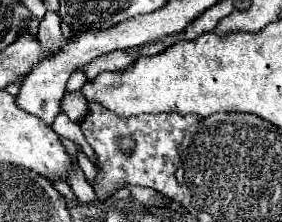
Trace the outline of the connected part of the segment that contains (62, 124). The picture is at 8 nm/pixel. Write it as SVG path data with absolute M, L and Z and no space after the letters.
M60 113L60 115L56 117L56 121L54 121L54 127L52 127L52 129L54 129L54 131L58 131L58 135L68 137L68 139L72 139L76 145L80 145L84 154L93 163L96 163L96 154L86 141L84 135L82 135L82 131L80 131L80 125L78 125L78 123L70 121L64 113Z

